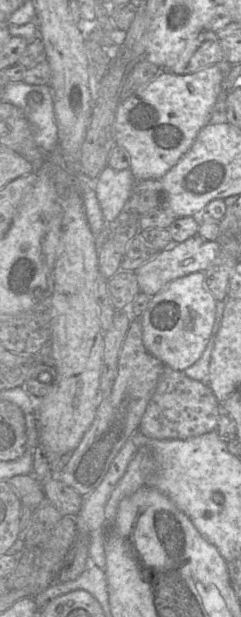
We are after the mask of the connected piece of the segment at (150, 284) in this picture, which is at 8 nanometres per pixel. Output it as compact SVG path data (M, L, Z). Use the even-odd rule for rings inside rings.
M196 235L181 243L174 243L162 250L152 260L146 262L137 270L137 277L140 293L150 297L159 293L171 281L186 276L193 272L204 272L220 251L220 244L216 241L209 241Z

